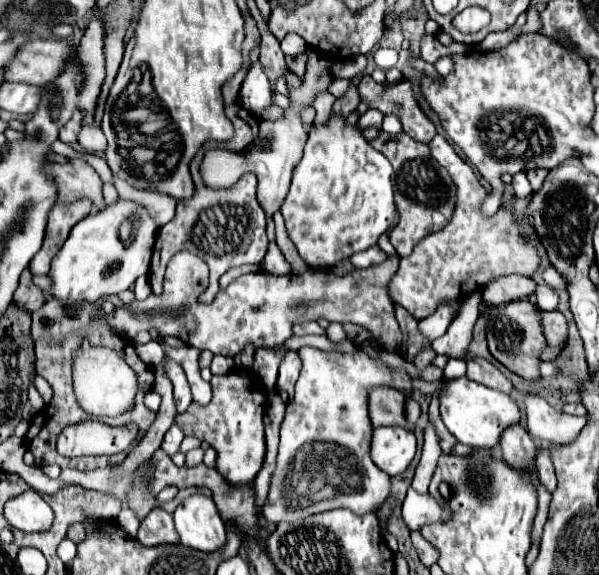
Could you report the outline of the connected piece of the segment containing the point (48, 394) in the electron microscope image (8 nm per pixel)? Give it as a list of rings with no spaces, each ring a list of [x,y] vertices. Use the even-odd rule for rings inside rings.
[[[35,377],[33,385],[35,385],[35,389],[41,393],[41,397],[45,399],[45,403],[49,403],[49,401],[51,401],[51,397],[53,397],[51,385],[49,385],[49,383],[47,383],[43,377]]]

